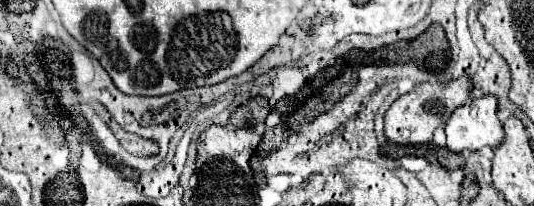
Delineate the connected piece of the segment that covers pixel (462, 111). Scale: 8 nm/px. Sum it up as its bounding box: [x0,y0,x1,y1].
[447,94,503,152]

